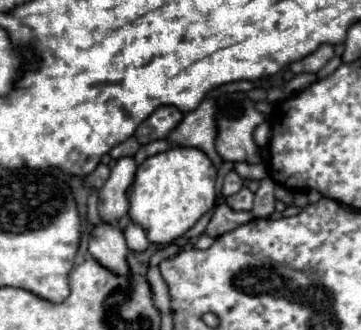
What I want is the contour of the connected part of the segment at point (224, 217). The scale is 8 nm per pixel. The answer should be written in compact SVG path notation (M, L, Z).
M222 203L222 205L218 205L218 209L212 215L212 219L210 219L208 227L206 227L206 235L218 237L218 235L222 235L226 231L232 231L232 229L252 221L252 219L254 219L252 211L234 211L226 203Z

